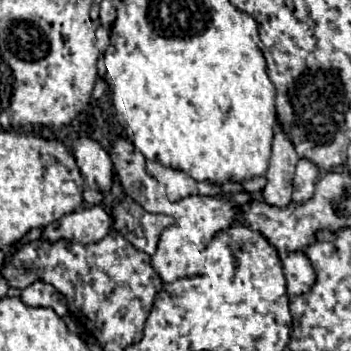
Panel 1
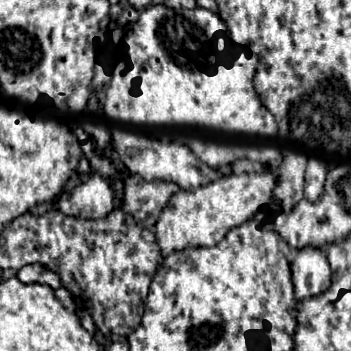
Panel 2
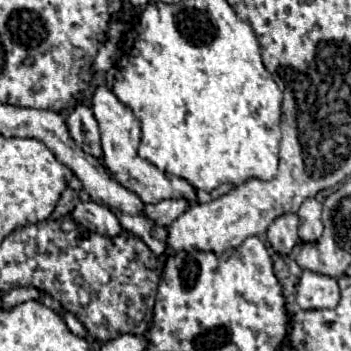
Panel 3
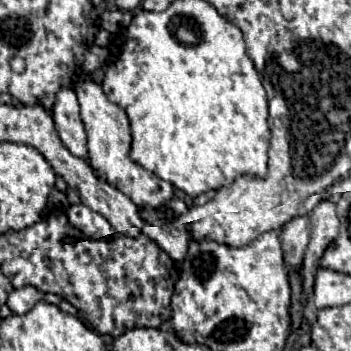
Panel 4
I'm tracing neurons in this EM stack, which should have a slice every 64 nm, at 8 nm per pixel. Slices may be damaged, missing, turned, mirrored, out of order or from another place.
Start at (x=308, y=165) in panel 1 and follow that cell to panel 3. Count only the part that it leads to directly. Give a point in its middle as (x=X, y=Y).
(x=311, y=214)

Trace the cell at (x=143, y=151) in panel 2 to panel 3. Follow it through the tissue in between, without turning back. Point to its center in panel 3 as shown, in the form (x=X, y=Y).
(x=121, y=132)

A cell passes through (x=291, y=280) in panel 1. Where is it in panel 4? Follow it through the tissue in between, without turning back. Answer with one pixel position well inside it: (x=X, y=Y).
(x=332, y=289)

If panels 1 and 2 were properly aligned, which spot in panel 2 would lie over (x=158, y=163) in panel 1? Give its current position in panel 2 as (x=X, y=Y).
(x=170, y=148)

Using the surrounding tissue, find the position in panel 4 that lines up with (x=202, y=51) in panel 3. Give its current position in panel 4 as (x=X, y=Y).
(x=189, y=54)

